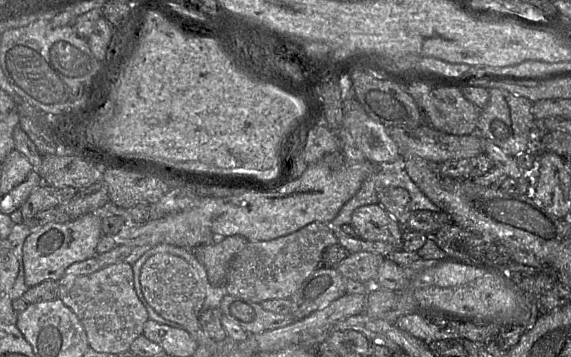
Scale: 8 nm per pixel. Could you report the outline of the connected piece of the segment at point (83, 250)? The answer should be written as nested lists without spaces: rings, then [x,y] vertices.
[[[103,210],[90,212],[68,222],[49,222],[32,229],[23,245],[26,285],[30,288],[46,280],[58,281],[71,264],[97,255],[96,246],[102,236],[103,215]]]

